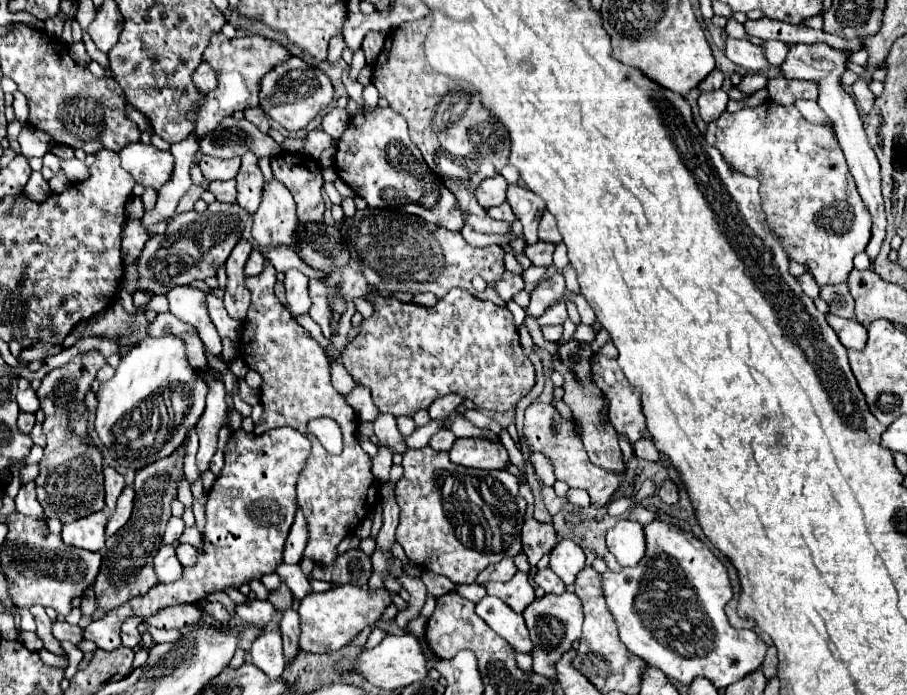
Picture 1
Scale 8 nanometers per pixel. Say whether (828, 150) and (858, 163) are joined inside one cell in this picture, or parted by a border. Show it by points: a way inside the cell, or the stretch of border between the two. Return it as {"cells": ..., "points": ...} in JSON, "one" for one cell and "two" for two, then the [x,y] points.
{"cells":"two","points":[[831,124],[836,134],[836,141],[839,141],[840,149],[843,150],[848,169],[855,179],[856,189],[859,191],[864,203]]}

